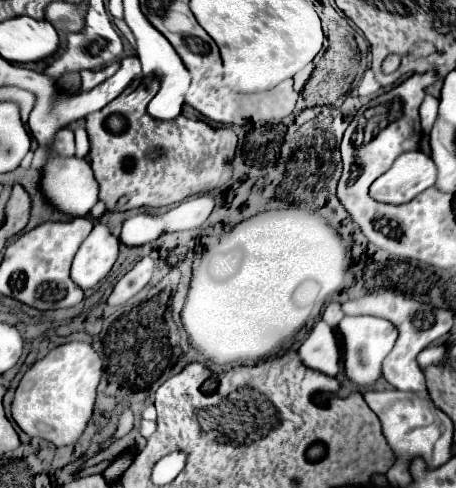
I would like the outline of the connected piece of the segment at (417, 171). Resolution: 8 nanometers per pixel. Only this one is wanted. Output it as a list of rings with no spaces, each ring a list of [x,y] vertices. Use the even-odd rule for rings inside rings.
[[[405,152],[373,182],[369,194],[377,202],[405,204],[429,186],[433,186],[433,162],[423,152]]]

